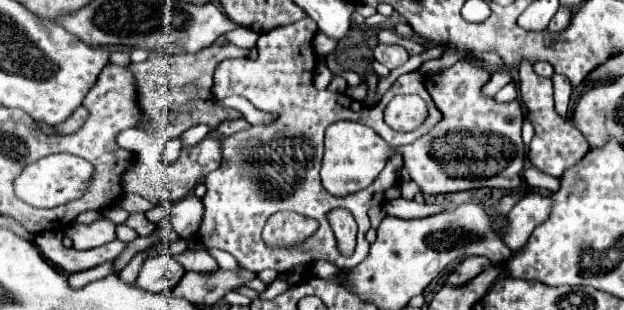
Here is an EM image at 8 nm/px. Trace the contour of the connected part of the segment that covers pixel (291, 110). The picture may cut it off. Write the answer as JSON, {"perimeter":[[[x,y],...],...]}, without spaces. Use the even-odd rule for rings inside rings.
{"perimeter":[[[305,17],[301,21],[295,21],[291,25],[283,25],[283,27],[275,27],[273,31],[269,33],[263,33],[257,41],[259,45],[259,55],[257,59],[227,59],[227,61],[221,61],[221,65],[217,65],[217,68],[213,75],[213,87],[212,93],[217,100],[225,99],[225,88],[233,90],[236,95],[243,95],[247,101],[251,101],[257,109],[261,111],[273,111],[273,113],[279,113],[279,119],[275,121],[275,125],[271,127],[251,127],[249,131],[241,131],[237,135],[231,135],[229,139],[225,139],[225,151],[223,151],[223,163],[221,167],[217,169],[217,173],[209,173],[203,183],[207,187],[207,193],[203,197],[203,205],[205,205],[205,215],[203,215],[203,223],[197,231],[197,239],[205,245],[205,247],[217,247],[217,249],[223,249],[227,253],[231,253],[237,263],[245,269],[275,269],[275,271],[293,271],[295,267],[299,265],[311,265],[319,259],[325,259],[337,267],[349,267],[349,265],[357,265],[359,261],[363,261],[363,257],[369,253],[369,243],[365,239],[365,233],[369,231],[371,223],[369,223],[369,215],[367,211],[373,207],[373,205],[385,205],[385,191],[389,187],[395,187],[399,183],[399,175],[397,171],[403,167],[403,159],[399,155],[391,157],[389,165],[385,167],[385,171],[381,171],[381,175],[363,191],[357,191],[353,195],[347,195],[347,197],[335,197],[335,195],[329,195],[325,191],[325,187],[321,185],[321,179],[319,179],[319,165],[321,165],[321,155],[323,155],[323,133],[325,129],[331,125],[331,123],[337,123],[337,121],[357,121],[357,123],[365,123],[367,127],[375,127],[375,133],[381,135],[391,147],[397,147],[397,145],[407,145],[407,143],[413,143],[417,141],[417,137],[423,137],[425,133],[429,133],[437,121],[441,121],[441,111],[435,107],[433,99],[429,97],[427,89],[425,89],[425,83],[423,83],[423,75],[413,71],[413,73],[405,73],[401,75],[393,87],[385,93],[385,97],[373,105],[373,107],[367,107],[359,101],[353,101],[349,99],[347,95],[343,93],[331,93],[331,91],[319,91],[313,87],[313,69],[315,69],[315,63],[317,63],[317,57],[315,57],[315,51],[311,47],[311,39],[315,37],[317,33],[317,25],[313,23],[313,19]],[[403,93],[415,93],[419,97],[425,97],[427,105],[429,105],[429,119],[425,121],[425,127],[421,127],[425,133],[421,131],[415,131],[411,135],[397,135],[397,131],[393,131],[391,127],[387,127],[383,123],[383,109],[385,105],[395,97],[395,95],[403,95]],[[333,209],[347,209],[355,221],[357,221],[357,247],[355,247],[355,253],[351,257],[343,257],[339,255],[337,251],[337,243],[335,243],[335,235],[333,235],[333,229],[327,221],[327,213],[333,211]],[[277,211],[297,211],[301,215],[307,215],[307,217],[313,217],[319,221],[319,231],[309,237],[305,241],[303,247],[295,247],[295,249],[283,249],[283,247],[269,247],[263,237],[261,237],[261,231],[263,231],[263,225],[265,221],[277,213]]]}

